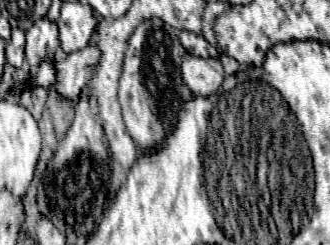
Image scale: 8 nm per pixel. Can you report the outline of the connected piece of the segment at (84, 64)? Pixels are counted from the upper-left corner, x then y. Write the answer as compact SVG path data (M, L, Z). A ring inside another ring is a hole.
M91 43L85 49L67 55L61 63L55 63L53 89L59 93L61 99L73 101L89 83L93 67L97 67L97 47L93 47Z

